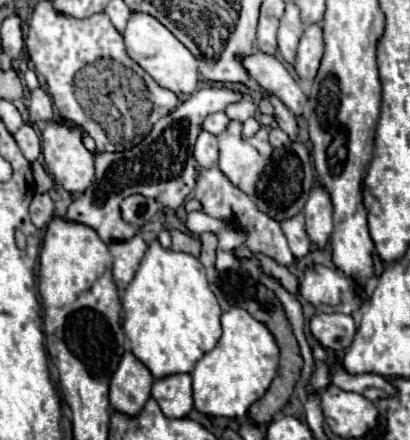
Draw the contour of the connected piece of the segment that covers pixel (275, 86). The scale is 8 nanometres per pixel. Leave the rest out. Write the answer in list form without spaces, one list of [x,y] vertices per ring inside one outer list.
[[[257,51],[255,55],[243,59],[243,67],[265,91],[277,95],[291,109],[295,117],[303,115],[307,95],[301,91],[297,81],[289,75],[289,71],[275,57]]]

